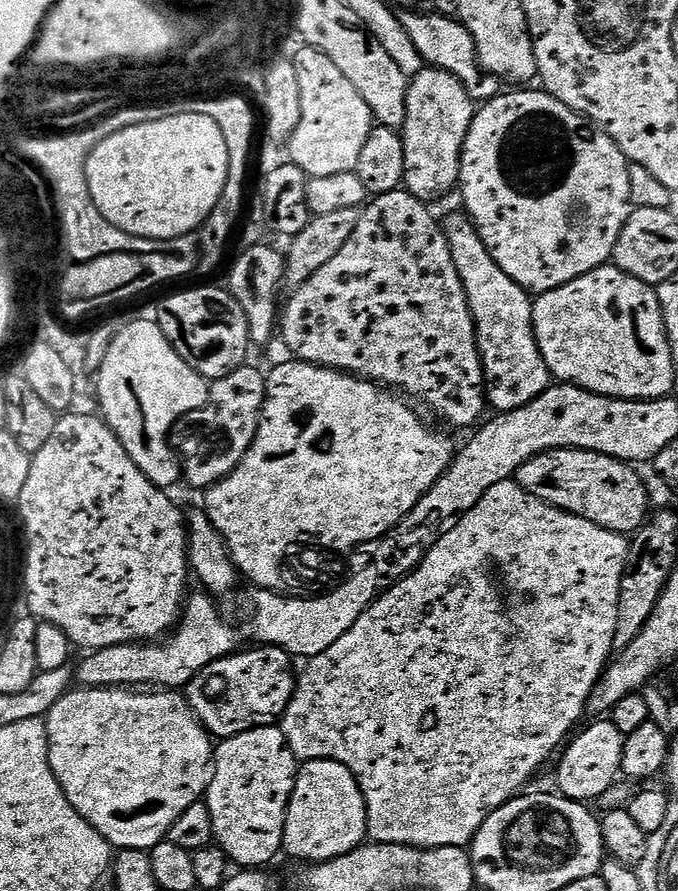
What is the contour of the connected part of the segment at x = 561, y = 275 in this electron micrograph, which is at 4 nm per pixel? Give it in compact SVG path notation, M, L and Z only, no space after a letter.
M508 91L487 101L475 113L461 154L458 193L460 192L461 198L464 199L463 211L472 219L472 224L478 230L486 250L490 250L494 262L498 262L498 266L502 266L502 270L506 270L506 274L510 274L510 278L514 278L514 282L518 282L518 286L522 286L529 294L539 294L574 282L574 278L595 268L605 267L611 261L612 251L618 242L618 234L622 234L622 226L626 226L628 215L632 213L634 207L630 198L630 170L628 169L630 161L625 158L615 142L604 133L603 128L597 128L581 112L576 112L570 106L558 102L558 98L554 98L549 92Z

